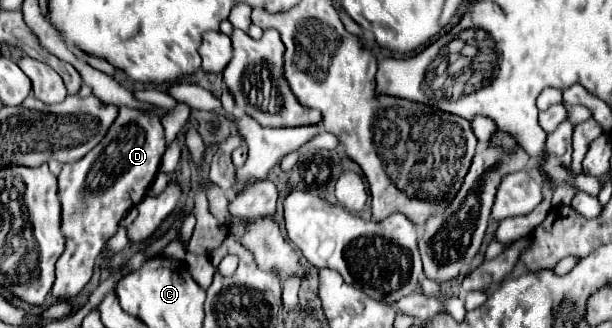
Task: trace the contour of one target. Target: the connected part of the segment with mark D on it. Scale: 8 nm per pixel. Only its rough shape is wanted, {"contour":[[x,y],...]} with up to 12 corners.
{"contour":[[119,107],[59,173],[65,251],[70,301],[165,153],[159,115]]}

